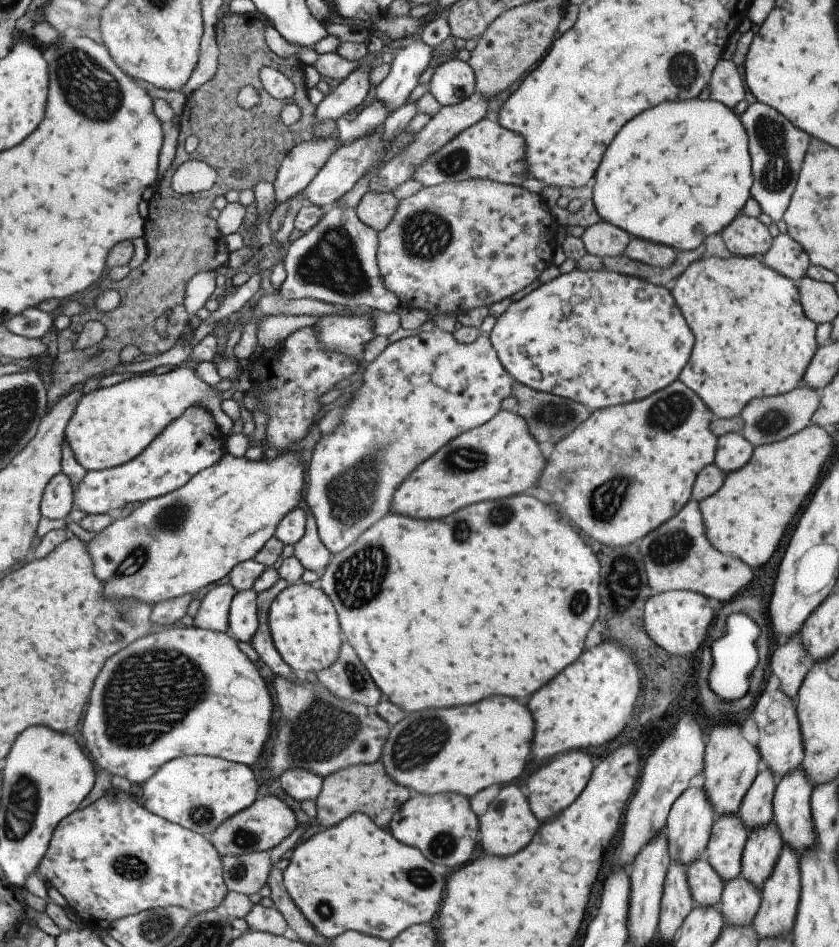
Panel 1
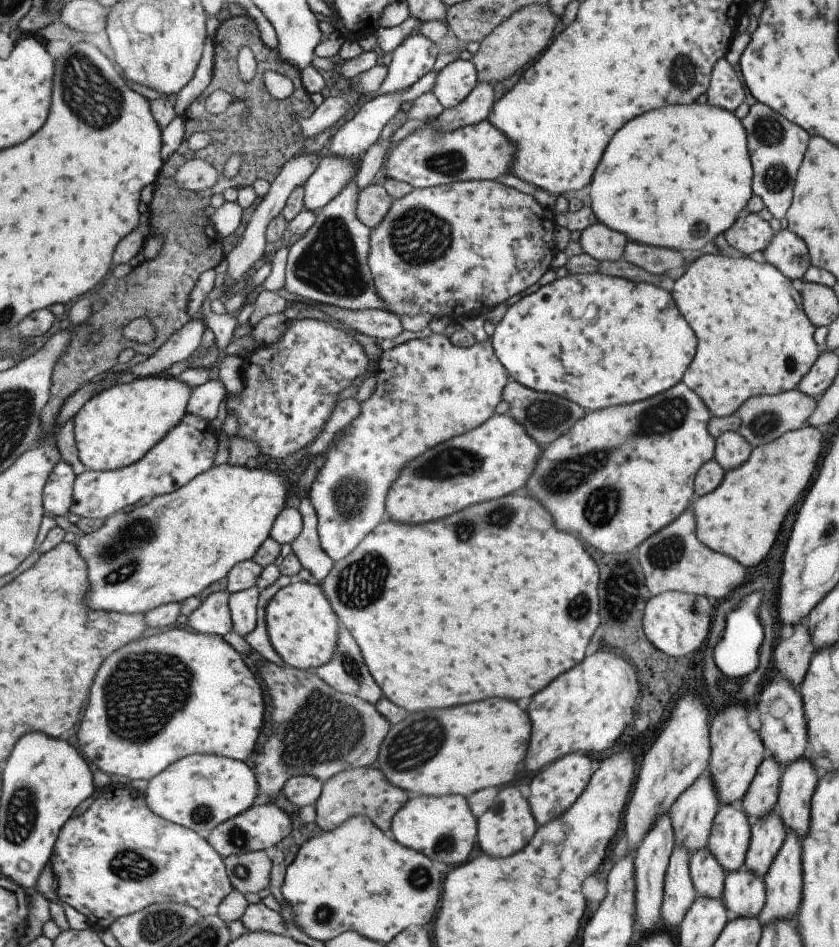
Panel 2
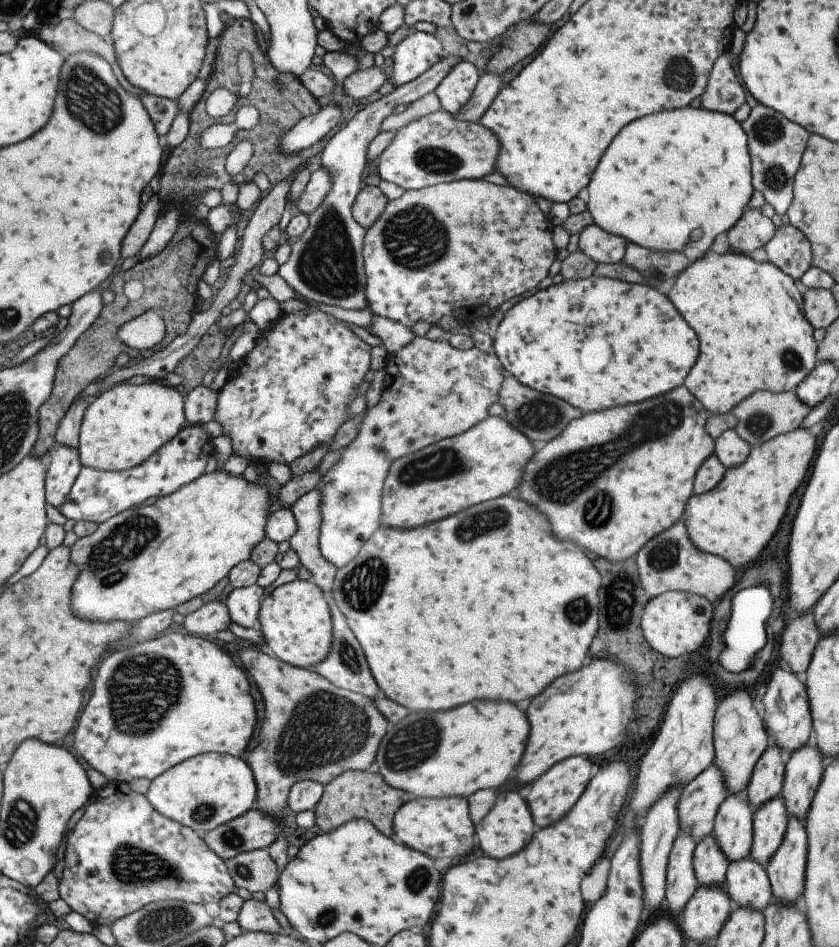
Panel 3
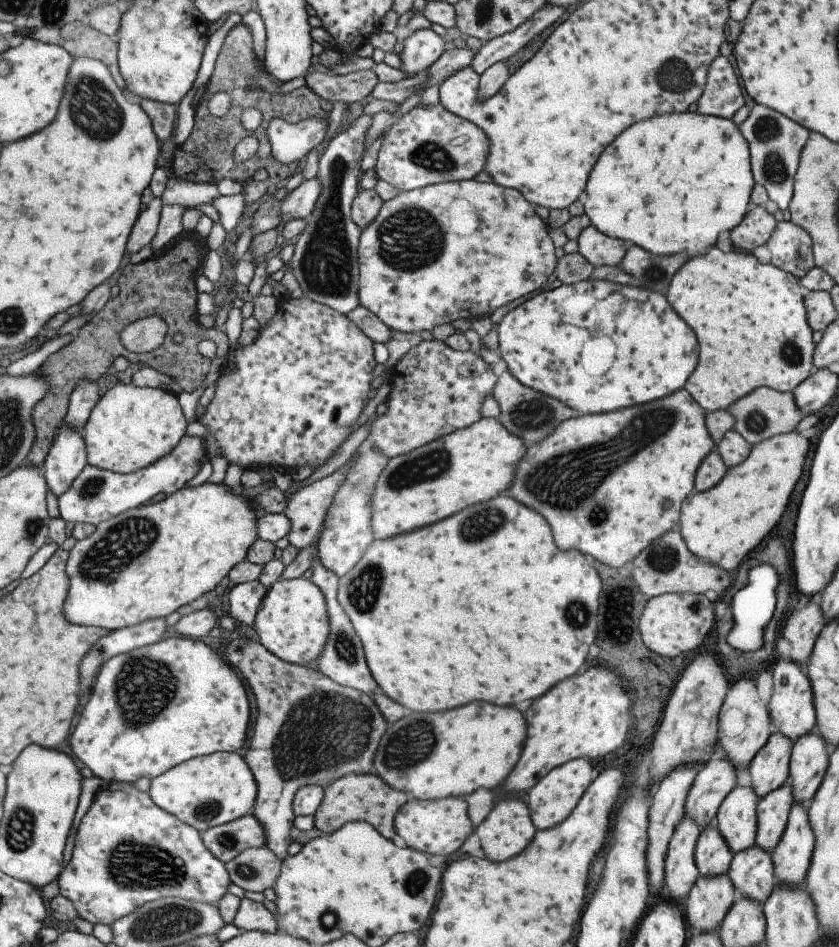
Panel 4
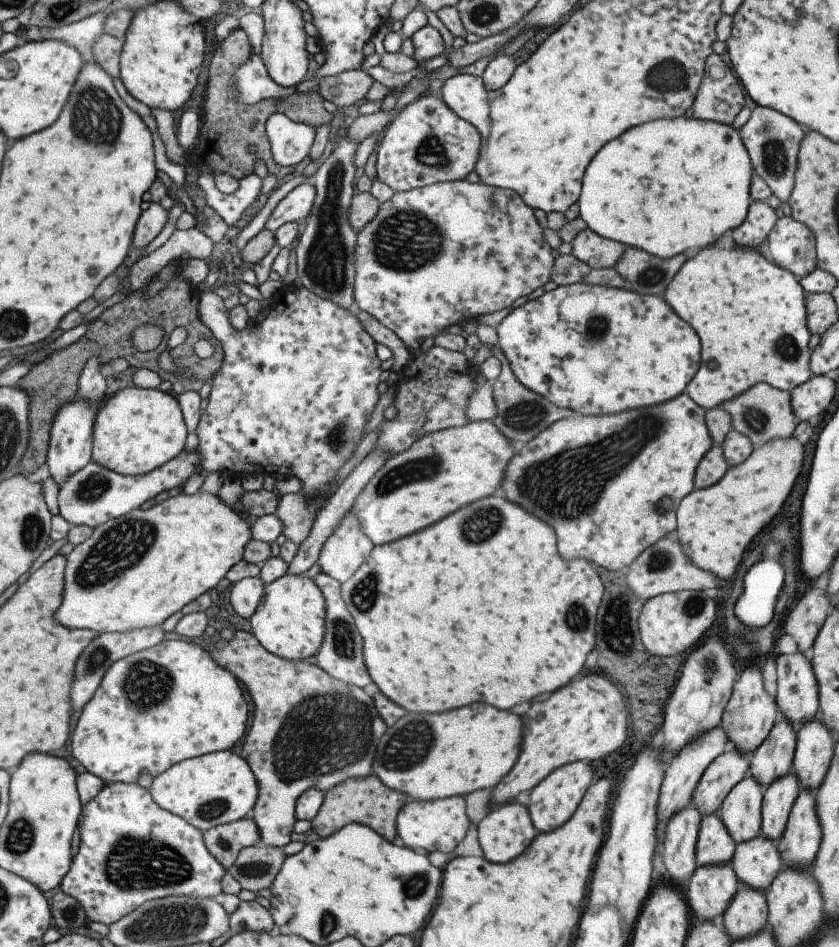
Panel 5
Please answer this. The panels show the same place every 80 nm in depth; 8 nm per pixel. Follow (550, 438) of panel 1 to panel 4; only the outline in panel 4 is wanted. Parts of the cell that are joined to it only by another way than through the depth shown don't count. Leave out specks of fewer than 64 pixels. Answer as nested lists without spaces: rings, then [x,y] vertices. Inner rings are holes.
[[[503,365],[499,366],[497,372],[497,380],[491,394],[497,401],[500,410],[496,419],[507,432],[517,435],[527,447],[542,441],[564,420],[580,415],[576,410],[565,406],[562,402],[521,384],[515,380],[514,376],[511,376],[511,373]]]

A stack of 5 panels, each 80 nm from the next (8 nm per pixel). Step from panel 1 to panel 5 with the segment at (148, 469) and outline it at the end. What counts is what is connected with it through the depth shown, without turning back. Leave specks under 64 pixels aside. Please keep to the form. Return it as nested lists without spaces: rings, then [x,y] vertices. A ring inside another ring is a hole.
[[[183,449],[176,457],[167,460],[160,467],[137,476],[122,475],[89,461],[58,488],[56,501],[59,516],[70,525],[87,525],[94,529],[106,520],[139,508],[144,502],[151,501],[165,490],[177,489],[193,472],[199,470],[199,464],[197,449],[191,452]]]

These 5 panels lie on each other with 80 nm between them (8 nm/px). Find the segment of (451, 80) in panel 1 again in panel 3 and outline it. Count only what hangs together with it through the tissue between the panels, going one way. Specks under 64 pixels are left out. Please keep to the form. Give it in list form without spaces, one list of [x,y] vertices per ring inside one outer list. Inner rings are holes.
[[[457,61],[434,88],[441,110],[452,115],[472,95],[481,73],[471,61]]]

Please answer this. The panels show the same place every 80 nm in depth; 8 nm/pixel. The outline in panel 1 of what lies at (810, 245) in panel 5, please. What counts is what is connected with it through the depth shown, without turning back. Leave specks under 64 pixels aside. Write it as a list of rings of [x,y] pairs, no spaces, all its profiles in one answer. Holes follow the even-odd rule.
[[[778,234],[772,239],[769,250],[761,261],[771,270],[789,280],[802,279],[810,265],[807,253],[787,234]]]

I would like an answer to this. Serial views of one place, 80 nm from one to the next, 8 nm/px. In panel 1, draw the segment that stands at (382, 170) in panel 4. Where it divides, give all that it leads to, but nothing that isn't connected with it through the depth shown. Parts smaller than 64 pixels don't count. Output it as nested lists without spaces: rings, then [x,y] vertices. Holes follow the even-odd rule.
[[[483,117],[475,124],[464,128],[439,150],[431,153],[417,167],[411,179],[420,182],[423,187],[469,179],[487,179],[508,185],[519,185],[529,178],[524,159],[525,151],[526,144],[521,134],[507,130],[498,122]]]

